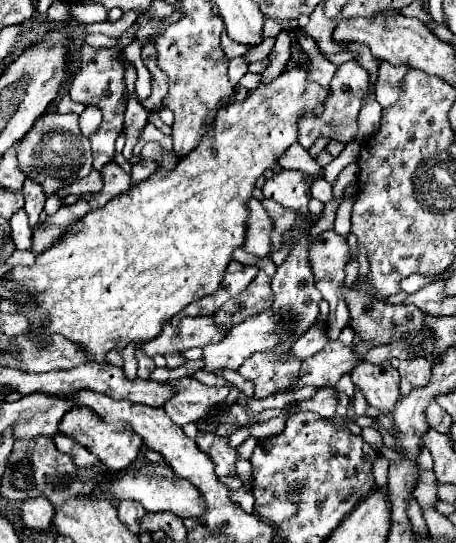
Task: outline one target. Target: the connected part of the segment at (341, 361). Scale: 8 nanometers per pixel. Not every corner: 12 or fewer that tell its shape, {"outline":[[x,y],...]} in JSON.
{"outline":[[328,343],[302,361],[298,383],[334,387],[356,365],[352,345]]}

